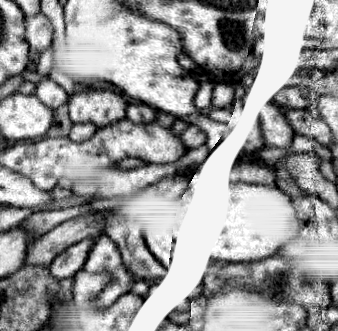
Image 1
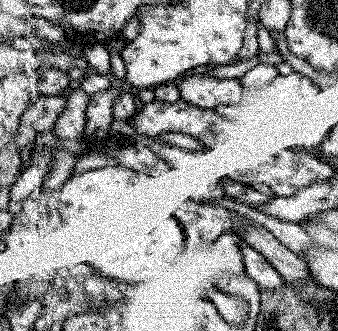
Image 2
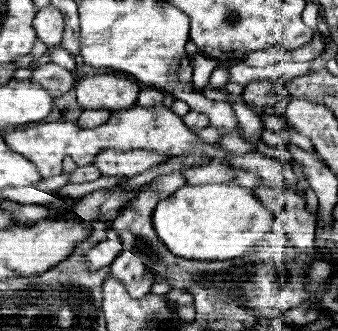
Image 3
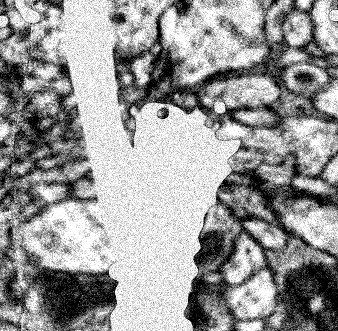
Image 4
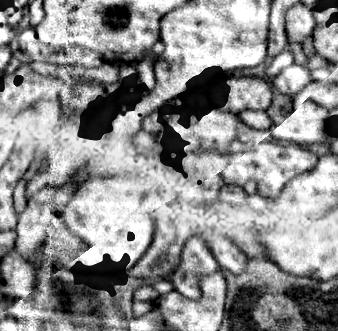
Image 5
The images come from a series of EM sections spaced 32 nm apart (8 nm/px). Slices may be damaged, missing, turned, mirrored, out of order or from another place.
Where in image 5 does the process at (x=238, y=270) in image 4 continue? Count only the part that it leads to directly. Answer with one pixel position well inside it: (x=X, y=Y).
(x=195, y=260)

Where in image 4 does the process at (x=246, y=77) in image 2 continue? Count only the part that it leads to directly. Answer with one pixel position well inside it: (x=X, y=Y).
(x=302, y=79)

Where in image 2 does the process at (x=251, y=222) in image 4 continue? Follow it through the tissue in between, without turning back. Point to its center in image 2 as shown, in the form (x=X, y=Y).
(x=266, y=278)

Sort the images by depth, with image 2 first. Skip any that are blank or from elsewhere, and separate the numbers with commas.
2, 1, 5, 3, 4

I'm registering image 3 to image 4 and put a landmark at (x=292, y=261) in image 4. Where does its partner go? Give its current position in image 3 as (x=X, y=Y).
(x=86, y=276)

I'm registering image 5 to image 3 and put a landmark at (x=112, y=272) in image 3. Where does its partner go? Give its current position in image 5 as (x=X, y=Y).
(x=215, y=271)

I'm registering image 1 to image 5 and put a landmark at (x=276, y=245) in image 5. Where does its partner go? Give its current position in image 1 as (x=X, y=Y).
(x=22, y=248)

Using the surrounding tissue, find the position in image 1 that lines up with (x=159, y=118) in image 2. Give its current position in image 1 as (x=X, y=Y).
(x=152, y=144)

